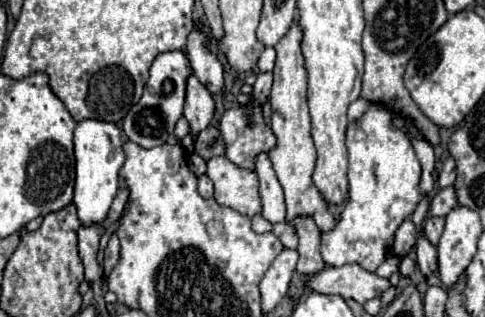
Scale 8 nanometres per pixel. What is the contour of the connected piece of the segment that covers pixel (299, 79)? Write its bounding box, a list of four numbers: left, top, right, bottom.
[270,20,336,232]

